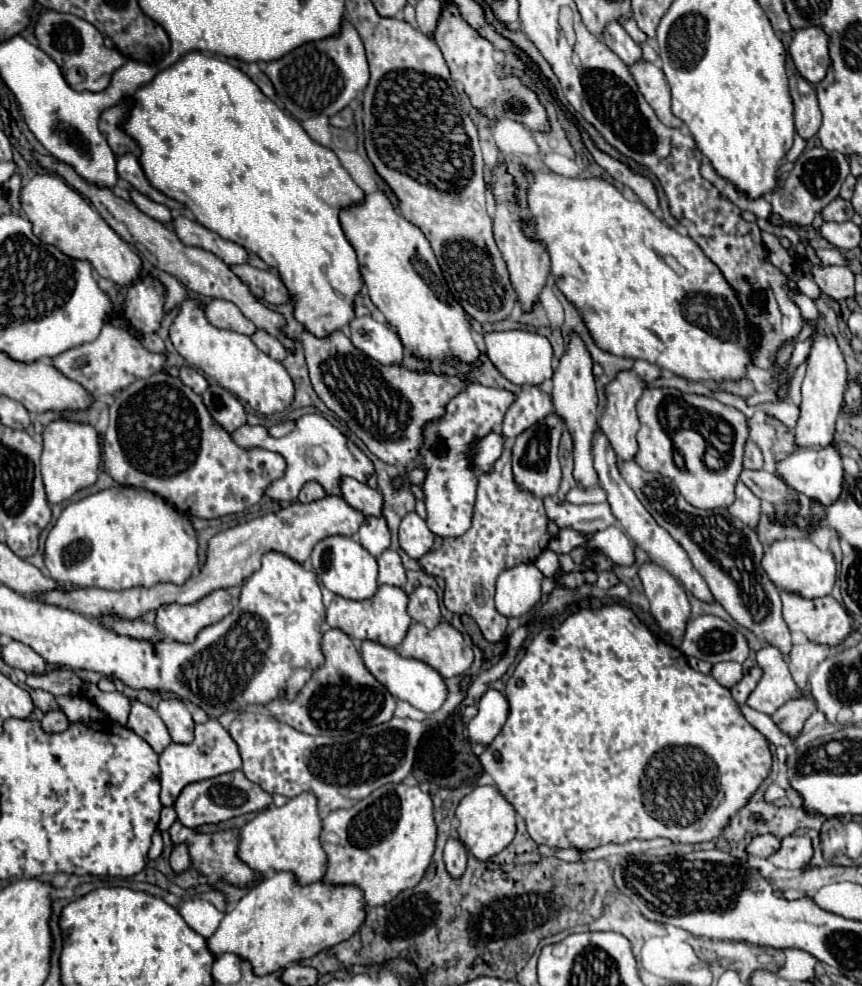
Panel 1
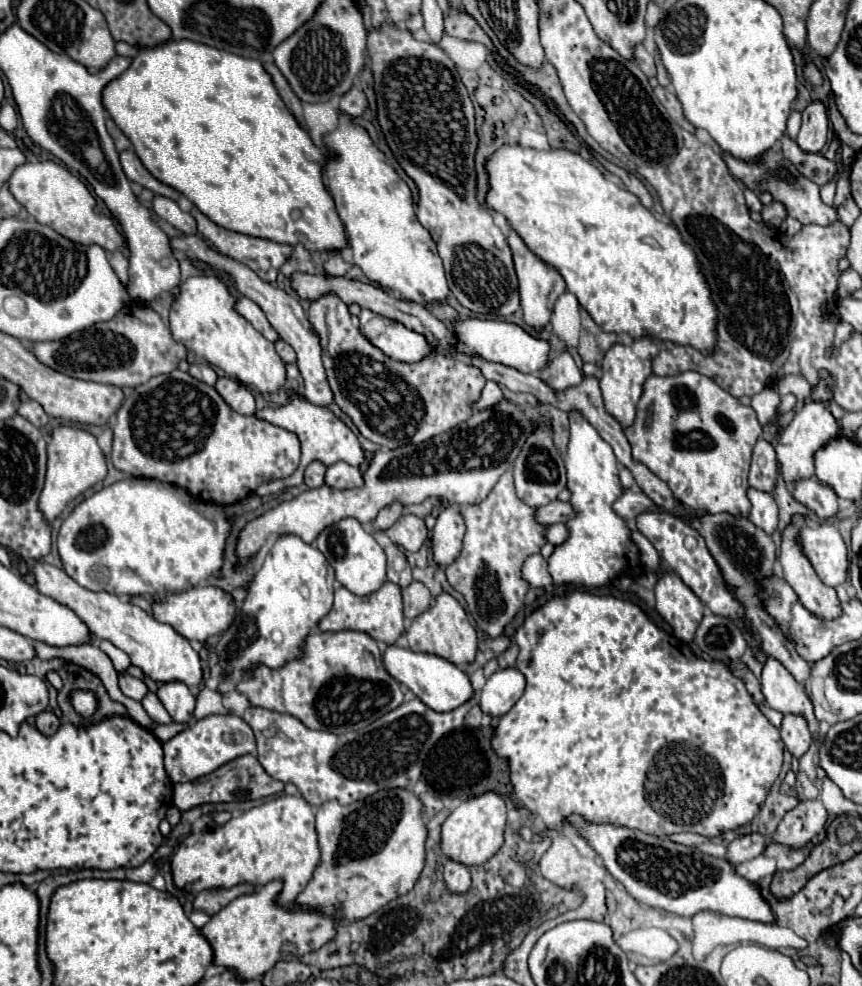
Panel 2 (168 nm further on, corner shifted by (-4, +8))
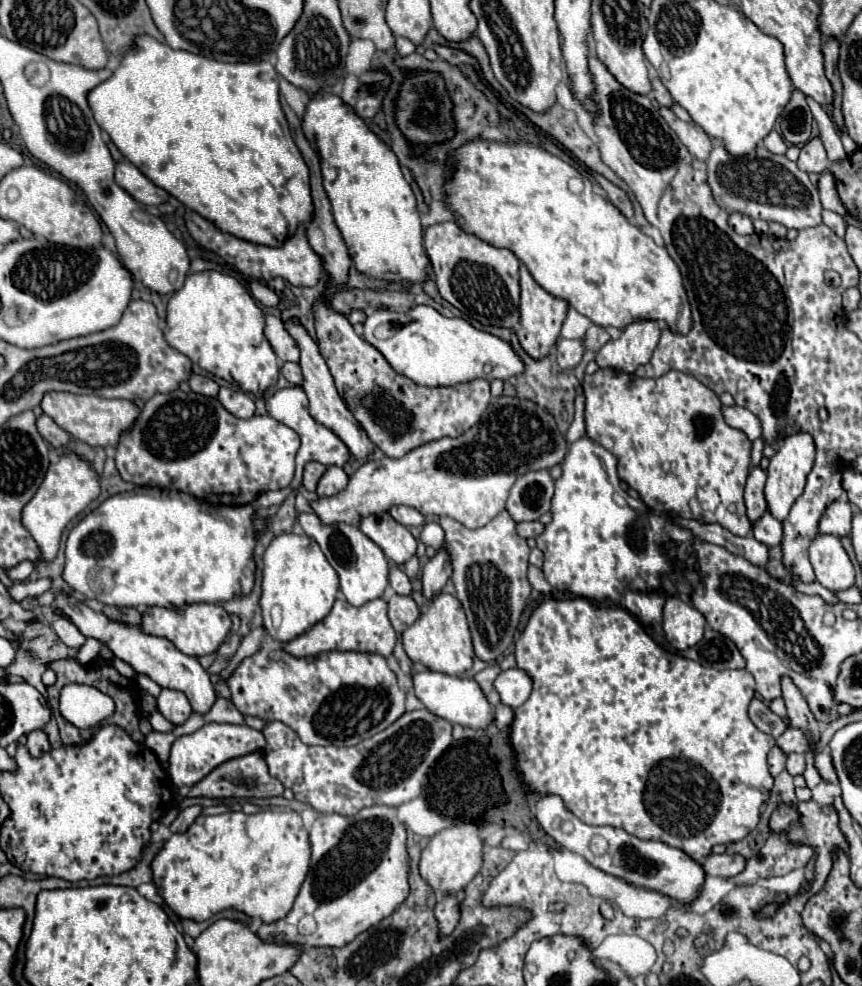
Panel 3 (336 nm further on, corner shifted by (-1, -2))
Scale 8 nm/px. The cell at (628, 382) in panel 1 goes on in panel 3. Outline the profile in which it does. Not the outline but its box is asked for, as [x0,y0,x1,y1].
[596,321,662,375]

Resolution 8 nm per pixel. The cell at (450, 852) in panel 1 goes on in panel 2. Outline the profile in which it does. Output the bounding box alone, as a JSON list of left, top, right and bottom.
[445,861,471,893]

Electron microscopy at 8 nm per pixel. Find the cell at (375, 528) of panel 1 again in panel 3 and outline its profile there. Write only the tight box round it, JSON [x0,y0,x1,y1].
[388,505,424,527]

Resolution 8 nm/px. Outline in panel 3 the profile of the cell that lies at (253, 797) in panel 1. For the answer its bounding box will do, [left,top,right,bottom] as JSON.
[188,753,284,799]

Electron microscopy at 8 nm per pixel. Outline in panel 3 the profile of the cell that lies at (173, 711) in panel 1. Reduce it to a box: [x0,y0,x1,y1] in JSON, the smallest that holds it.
[158,689,192,725]

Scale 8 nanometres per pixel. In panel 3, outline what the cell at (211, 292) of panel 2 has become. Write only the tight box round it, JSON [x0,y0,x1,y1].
[164,271,280,395]

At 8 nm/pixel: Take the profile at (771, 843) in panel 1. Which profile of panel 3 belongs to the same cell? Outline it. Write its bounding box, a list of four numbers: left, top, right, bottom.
[702,853,746,877]

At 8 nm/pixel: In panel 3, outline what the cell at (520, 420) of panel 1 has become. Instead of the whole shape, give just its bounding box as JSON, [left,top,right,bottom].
[556,339,584,371]

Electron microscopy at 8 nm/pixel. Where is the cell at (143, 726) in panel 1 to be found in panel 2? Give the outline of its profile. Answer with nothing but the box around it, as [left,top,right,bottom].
[143,693,171,723]

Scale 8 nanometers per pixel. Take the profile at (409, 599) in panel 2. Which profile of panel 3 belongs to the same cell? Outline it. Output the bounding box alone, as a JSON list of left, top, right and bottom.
[388,595,420,633]

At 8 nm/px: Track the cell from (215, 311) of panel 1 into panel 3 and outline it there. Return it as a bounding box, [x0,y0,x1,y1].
[264,315,298,361]

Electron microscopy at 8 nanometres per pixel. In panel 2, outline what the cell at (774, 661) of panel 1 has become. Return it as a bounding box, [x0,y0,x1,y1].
[761,657,823,743]

